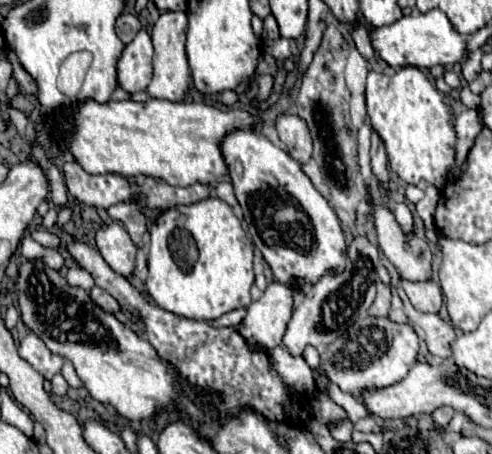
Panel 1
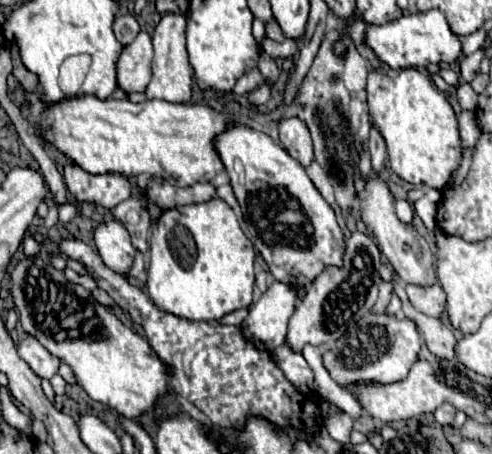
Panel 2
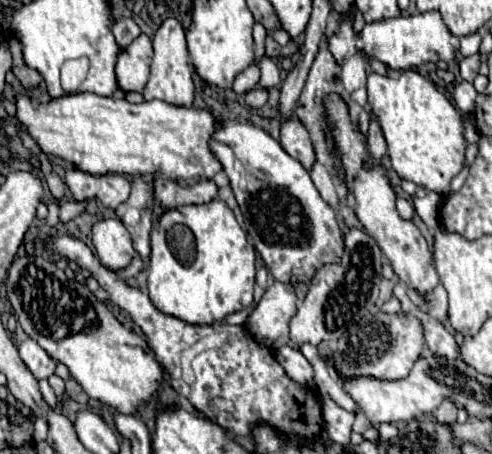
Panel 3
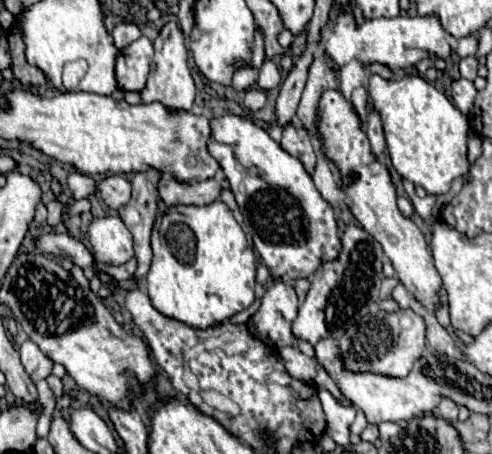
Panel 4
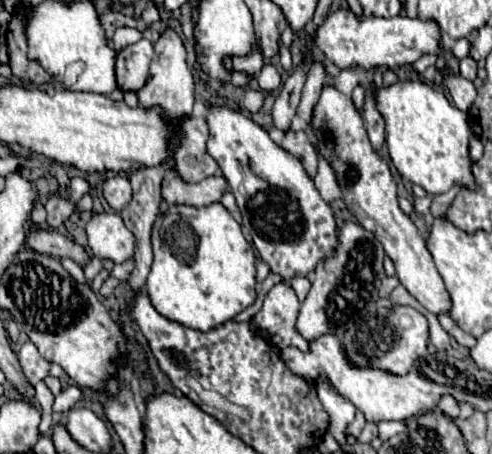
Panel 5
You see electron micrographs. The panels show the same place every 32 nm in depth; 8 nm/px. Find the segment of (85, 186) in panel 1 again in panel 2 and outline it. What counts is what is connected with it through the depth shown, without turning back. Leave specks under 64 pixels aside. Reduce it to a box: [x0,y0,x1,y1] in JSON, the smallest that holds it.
[64,164,132,208]

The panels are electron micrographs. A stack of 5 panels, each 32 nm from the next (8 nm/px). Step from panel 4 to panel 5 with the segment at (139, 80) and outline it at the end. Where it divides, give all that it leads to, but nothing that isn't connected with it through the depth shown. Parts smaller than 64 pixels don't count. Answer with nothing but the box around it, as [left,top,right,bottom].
[116,40,152,90]

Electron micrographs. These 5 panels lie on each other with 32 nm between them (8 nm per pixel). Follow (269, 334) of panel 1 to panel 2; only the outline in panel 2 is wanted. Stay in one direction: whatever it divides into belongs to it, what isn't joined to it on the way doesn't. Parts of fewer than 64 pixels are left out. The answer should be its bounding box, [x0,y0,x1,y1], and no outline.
[242,282,296,350]

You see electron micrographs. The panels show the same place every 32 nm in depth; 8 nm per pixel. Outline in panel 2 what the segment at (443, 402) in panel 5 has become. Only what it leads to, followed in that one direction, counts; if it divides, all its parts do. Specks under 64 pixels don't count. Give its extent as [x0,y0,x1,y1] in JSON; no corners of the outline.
[434,404,456,426]

